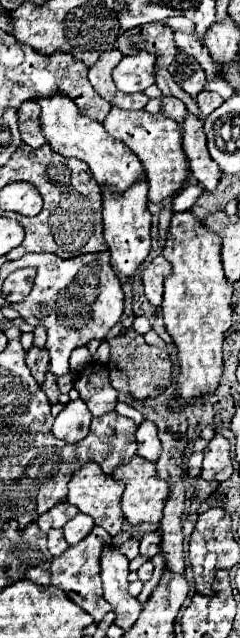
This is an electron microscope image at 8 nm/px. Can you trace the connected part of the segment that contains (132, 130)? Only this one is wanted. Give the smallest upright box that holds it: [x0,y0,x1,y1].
[103,106,189,204]

